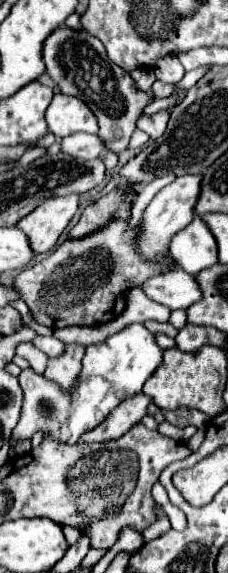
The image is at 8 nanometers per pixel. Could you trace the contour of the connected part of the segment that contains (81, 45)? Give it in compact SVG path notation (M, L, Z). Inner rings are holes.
M66 24L58 26L44 40L42 60L46 64L46 74L56 82L60 92L84 100L96 114L100 124L98 136L104 142L104 148L116 154L126 150L130 136L136 130L136 120L140 118L142 108L154 98L154 94L138 90L132 76L114 64L108 58L104 44L86 30L72 30Z

